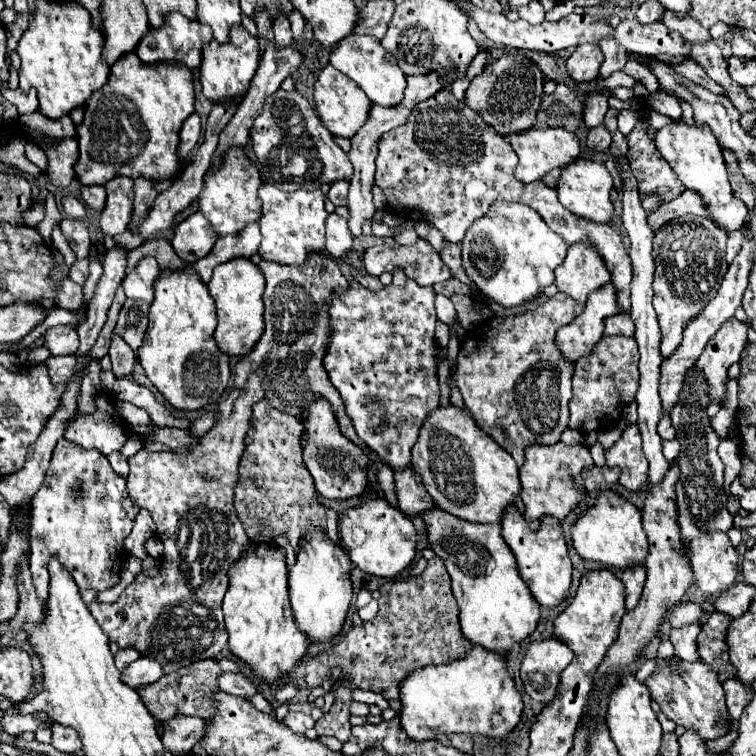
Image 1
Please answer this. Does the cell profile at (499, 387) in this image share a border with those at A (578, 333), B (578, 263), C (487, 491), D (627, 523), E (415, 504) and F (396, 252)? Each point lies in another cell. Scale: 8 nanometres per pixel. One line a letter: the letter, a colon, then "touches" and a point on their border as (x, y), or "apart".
A: touches (557, 341)
B: touches (571, 297)
C: touches (492, 437)
D: apart
E: apart
F: apart

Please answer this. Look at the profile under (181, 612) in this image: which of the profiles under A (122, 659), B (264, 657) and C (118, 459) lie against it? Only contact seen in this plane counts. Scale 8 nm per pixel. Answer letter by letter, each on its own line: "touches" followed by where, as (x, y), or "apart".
A: touches (134, 649)
B: touches (226, 592)
C: touches (129, 468)

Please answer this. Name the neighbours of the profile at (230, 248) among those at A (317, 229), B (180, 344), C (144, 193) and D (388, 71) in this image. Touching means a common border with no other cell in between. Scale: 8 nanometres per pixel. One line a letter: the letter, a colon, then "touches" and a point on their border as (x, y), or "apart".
A: touches (261, 236)
B: touches (199, 275)
C: apart
D: apart

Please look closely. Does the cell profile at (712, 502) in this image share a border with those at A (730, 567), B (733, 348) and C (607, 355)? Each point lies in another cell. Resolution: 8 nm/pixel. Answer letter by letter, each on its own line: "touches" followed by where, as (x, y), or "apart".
A: touches (704, 532)
B: touches (704, 381)
C: apart

